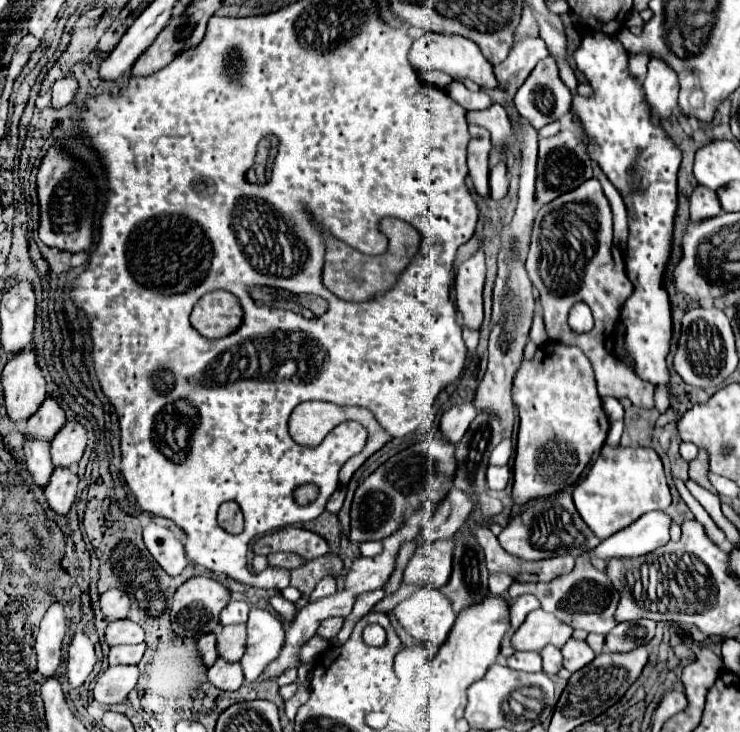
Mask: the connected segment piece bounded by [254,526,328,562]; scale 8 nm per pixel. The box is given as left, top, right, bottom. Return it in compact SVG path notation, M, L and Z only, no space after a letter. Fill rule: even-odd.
M286 526L286 528L280 528L278 532L270 532L262 538L258 538L254 544L254 552L260 554L262 546L270 546L272 552L298 554L308 562L316 560L328 552L328 544L324 538L320 538L318 534L314 534L310 530L294 528L294 526Z

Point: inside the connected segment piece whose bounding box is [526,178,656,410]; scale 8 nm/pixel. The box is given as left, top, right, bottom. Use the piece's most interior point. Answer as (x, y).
(572, 253)

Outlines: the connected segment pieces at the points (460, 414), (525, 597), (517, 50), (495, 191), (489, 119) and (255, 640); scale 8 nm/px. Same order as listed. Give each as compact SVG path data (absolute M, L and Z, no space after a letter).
M456 404L442 416L440 432L450 444L456 444L466 434L474 418L476 418L476 408L472 404Z
M522 594L522 596L518 596L518 598L512 602L512 606L510 606L510 622L512 622L512 628L516 630L516 628L524 622L524 618L528 616L528 612L532 612L532 610L536 610L536 608L540 608L536 596L532 596L532 594Z
M526 38L522 42L516 42L508 60L494 66L496 80L502 88L508 88L510 94L518 90L518 86L526 80L526 76L532 72L538 60L548 56L546 42L540 38Z
M498 162L496 166L490 168L490 198L494 200L502 200L508 192L508 170L504 166L504 162Z
M492 104L490 108L484 110L470 110L466 112L466 120L468 124L482 124L482 128L486 128L492 134L492 144L502 152L510 152L504 148L504 144L512 138L514 130L510 126L510 118L506 114L506 108L502 104Z
M252 608L246 632L246 652L240 664L244 670L244 680L254 682L262 676L266 664L278 656L284 640L284 626L274 614Z

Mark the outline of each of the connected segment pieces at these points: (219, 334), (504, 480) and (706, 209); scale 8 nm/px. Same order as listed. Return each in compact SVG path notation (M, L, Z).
M212 290L204 294L190 316L192 326L206 338L224 338L242 324L240 300L226 290Z
M488 466L488 486L492 490L504 490L510 480L508 466Z
M696 186L692 196L690 196L690 216L692 216L692 220L702 222L702 220L718 216L720 212L722 212L722 208L718 204L716 192L710 190L710 188Z

